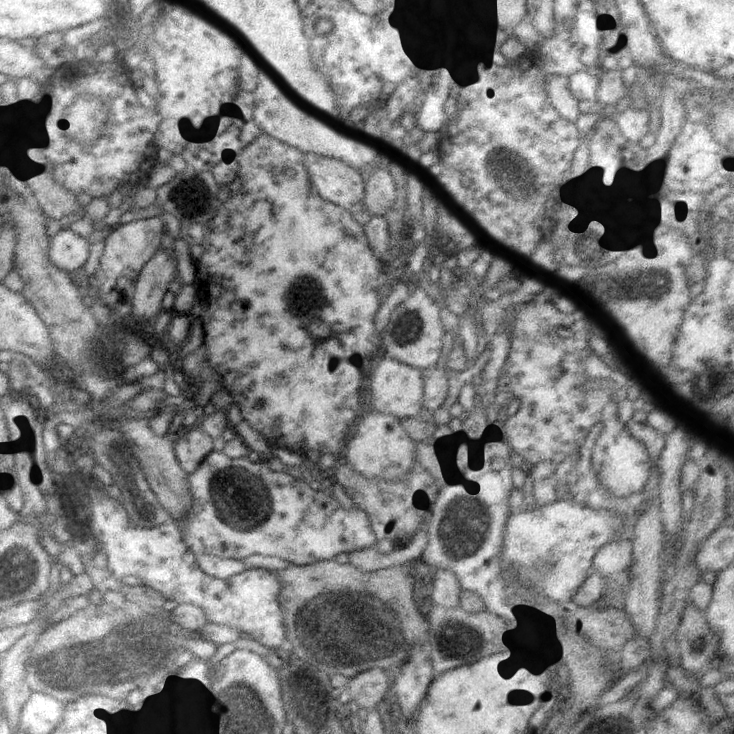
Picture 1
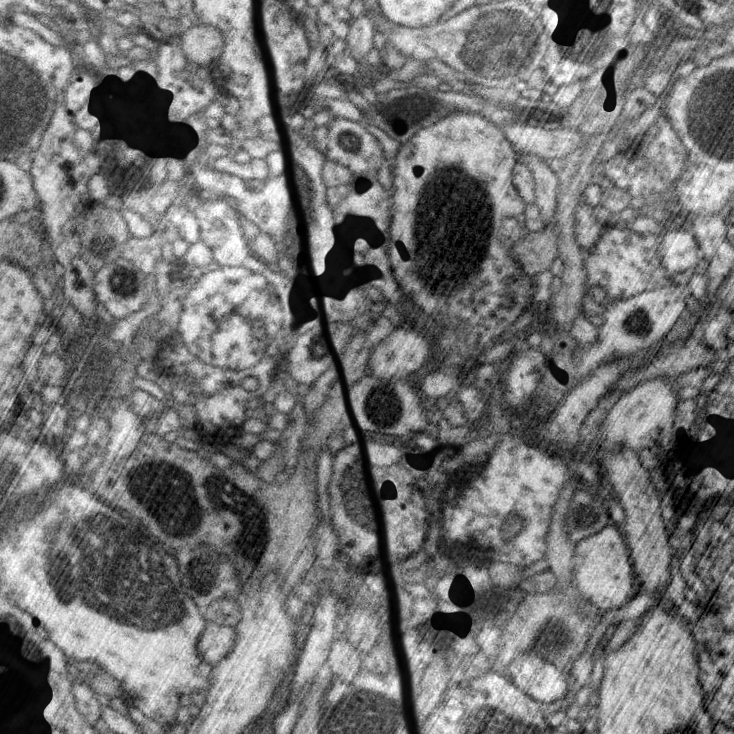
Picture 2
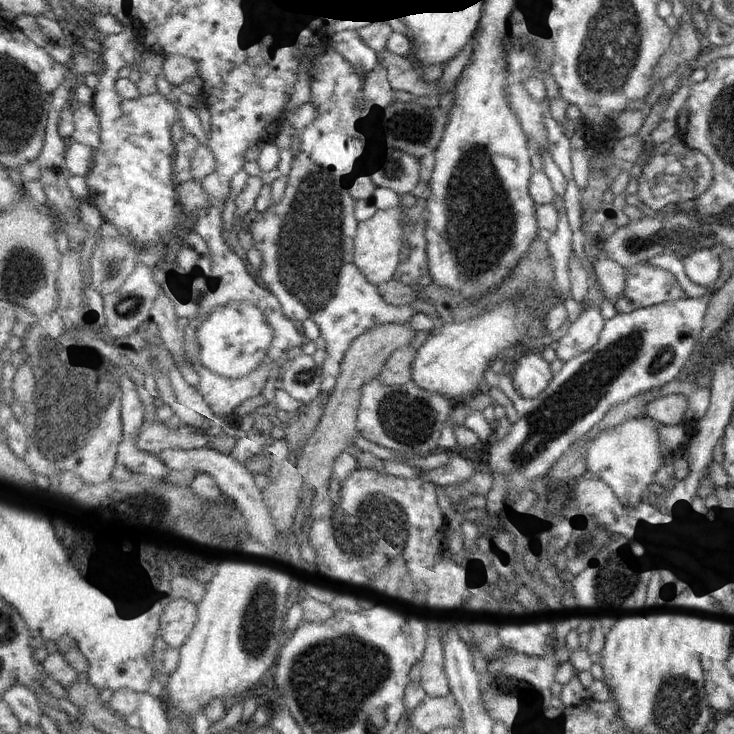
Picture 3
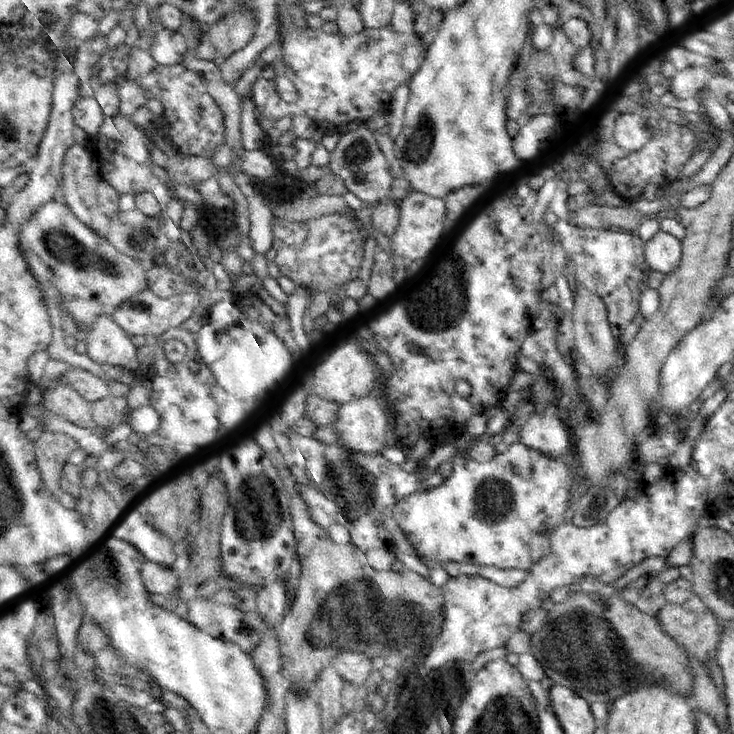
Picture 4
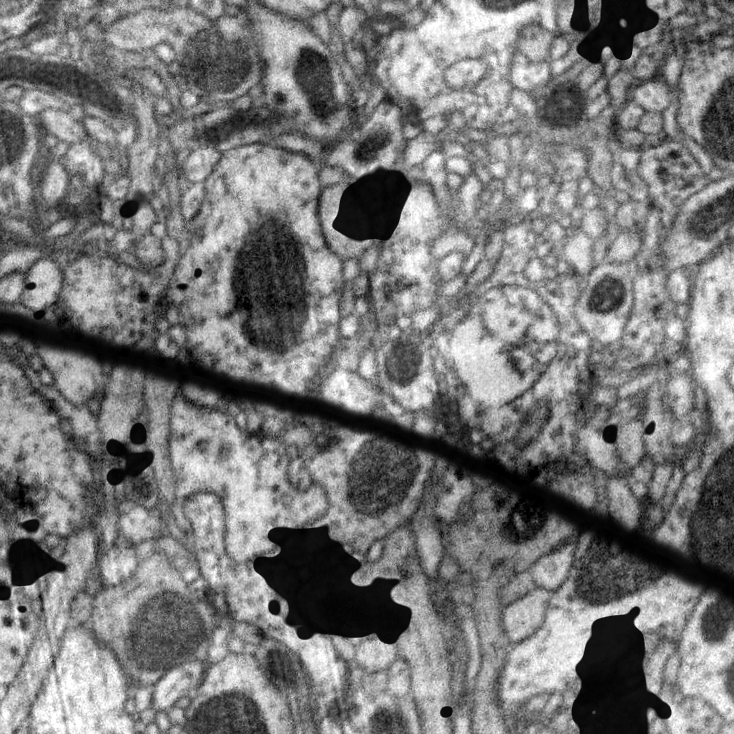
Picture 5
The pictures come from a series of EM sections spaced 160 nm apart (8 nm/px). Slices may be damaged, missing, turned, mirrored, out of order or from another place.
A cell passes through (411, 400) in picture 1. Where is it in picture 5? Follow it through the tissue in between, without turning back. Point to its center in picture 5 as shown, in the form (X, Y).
(343, 397)

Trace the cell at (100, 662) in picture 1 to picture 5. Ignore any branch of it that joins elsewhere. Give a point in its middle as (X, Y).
(152, 621)

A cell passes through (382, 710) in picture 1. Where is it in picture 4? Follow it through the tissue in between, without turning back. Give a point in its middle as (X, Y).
(218, 680)

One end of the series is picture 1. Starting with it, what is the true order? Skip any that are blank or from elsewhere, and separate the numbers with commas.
1, 4, 5, 2, 3

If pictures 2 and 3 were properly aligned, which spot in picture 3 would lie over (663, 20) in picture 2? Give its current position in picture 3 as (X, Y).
(679, 31)

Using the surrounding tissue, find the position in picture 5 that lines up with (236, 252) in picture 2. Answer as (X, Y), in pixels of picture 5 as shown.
(502, 267)

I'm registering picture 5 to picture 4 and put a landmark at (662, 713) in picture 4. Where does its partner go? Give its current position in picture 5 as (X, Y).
(76, 699)

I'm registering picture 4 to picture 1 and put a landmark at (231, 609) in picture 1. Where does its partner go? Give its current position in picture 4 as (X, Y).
(508, 619)

